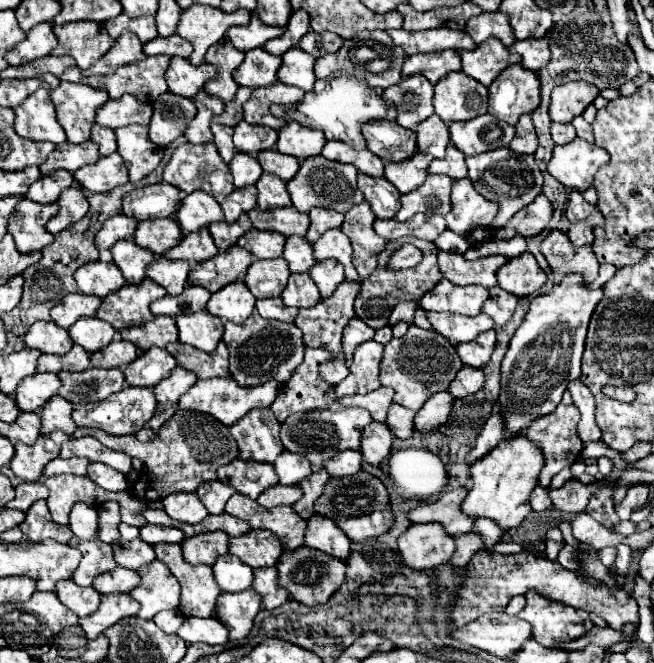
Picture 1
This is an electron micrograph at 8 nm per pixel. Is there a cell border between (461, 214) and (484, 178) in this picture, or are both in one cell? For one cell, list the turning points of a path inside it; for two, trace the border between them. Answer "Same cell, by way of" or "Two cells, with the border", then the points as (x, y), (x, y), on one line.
Two cells, with the border (467, 177), (482, 196), (485, 196), (489, 201), (496, 201), (497, 205), (500, 205), (497, 218), (493, 219), (493, 224), (489, 227)

